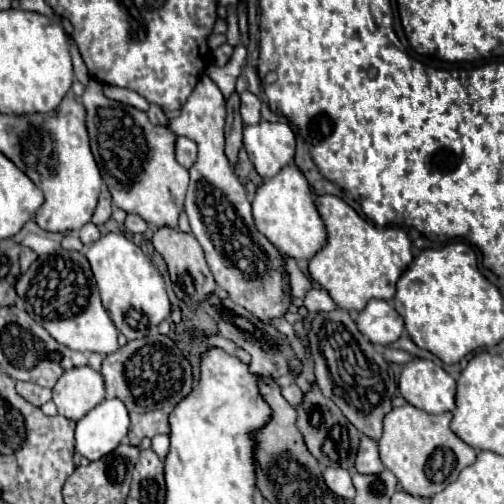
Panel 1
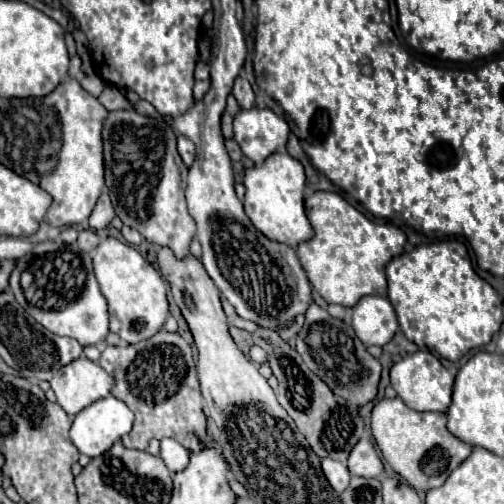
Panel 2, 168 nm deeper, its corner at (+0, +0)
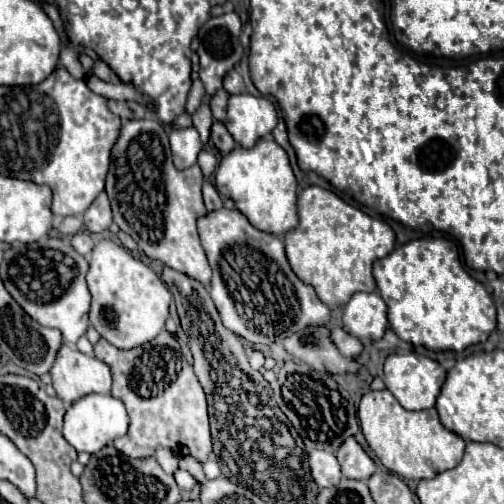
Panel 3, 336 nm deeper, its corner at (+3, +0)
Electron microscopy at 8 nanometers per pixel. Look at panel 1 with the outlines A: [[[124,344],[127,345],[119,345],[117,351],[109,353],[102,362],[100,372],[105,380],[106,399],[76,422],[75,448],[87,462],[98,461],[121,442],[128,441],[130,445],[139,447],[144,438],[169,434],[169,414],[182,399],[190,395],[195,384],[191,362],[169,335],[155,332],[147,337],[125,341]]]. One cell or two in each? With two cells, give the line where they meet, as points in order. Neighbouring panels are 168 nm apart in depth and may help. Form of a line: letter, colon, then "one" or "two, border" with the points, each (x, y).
A: two, border (106, 398), (116, 397), (124, 405), (129, 418), (127, 440)

